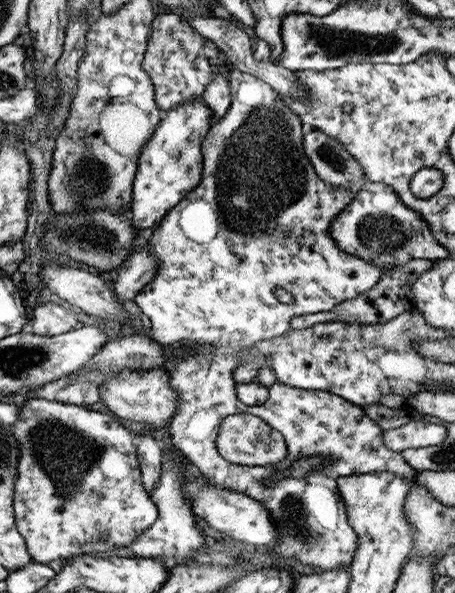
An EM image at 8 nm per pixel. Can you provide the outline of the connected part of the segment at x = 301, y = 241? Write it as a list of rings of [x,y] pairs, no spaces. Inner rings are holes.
[[[243,68],[242,70],[234,71],[233,83],[231,84],[232,106],[226,116],[211,126],[210,132],[206,136],[202,144],[203,149],[203,165],[202,181],[199,185],[192,189],[179,204],[175,206],[174,211],[166,216],[153,231],[149,240],[148,247],[154,251],[154,255],[158,257],[158,269],[156,269],[156,278],[144,286],[138,295],[135,296],[134,302],[140,307],[142,311],[152,323],[151,333],[152,338],[163,345],[172,345],[181,348],[179,356],[173,356],[169,362],[170,382],[172,388],[176,390],[179,396],[179,404],[177,404],[177,412],[171,421],[169,433],[171,434],[171,444],[175,446],[189,460],[192,466],[196,466],[208,480],[221,488],[231,491],[241,492],[257,500],[259,504],[263,504],[269,512],[273,520],[276,520],[276,527],[279,531],[279,541],[275,550],[279,552],[279,556],[284,558],[284,561],[289,561],[295,564],[302,564],[304,569],[313,569],[314,572],[324,572],[325,570],[334,570],[337,566],[350,566],[352,564],[356,549],[358,548],[359,536],[356,531],[348,524],[347,516],[345,515],[345,504],[341,501],[340,493],[337,493],[337,480],[346,475],[380,472],[393,472],[394,474],[401,474],[403,478],[413,478],[418,472],[417,469],[411,467],[401,453],[393,451],[383,443],[383,431],[385,426],[378,424],[372,420],[366,413],[364,405],[352,404],[349,400],[340,396],[328,393],[325,391],[314,391],[305,389],[296,389],[288,387],[284,384],[276,384],[272,389],[272,395],[267,398],[267,402],[258,406],[246,406],[240,402],[239,397],[236,395],[236,382],[232,377],[232,370],[239,366],[239,354],[251,349],[259,340],[268,340],[284,333],[291,331],[291,321],[294,317],[300,317],[304,314],[315,314],[318,312],[327,312],[335,308],[343,300],[354,298],[356,295],[372,289],[374,284],[380,282],[380,278],[384,276],[384,270],[380,269],[376,263],[368,263],[356,255],[350,255],[344,252],[333,242],[328,229],[330,228],[332,219],[345,207],[348,206],[357,193],[355,188],[336,188],[326,184],[323,180],[318,178],[315,173],[314,167],[305,155],[303,147],[304,126],[302,125],[301,118],[296,110],[288,103],[284,103],[280,98],[280,94],[275,90],[271,83],[264,82],[263,78],[258,78],[257,74],[250,74]],[[284,288],[288,294],[293,296],[293,301],[290,304],[280,302],[274,295],[274,290]],[[246,413],[253,414],[261,418],[269,424],[274,430],[280,431],[285,438],[286,448],[288,451],[287,457],[278,462],[278,464],[252,466],[242,466],[241,464],[232,464],[225,458],[222,458],[217,451],[216,439],[218,431],[221,428],[222,421],[226,416]],[[319,456],[325,460],[325,464],[321,466],[320,470],[309,471],[309,474],[294,478],[287,474],[287,468],[291,467],[294,461],[300,457]],[[275,474],[279,474],[279,480],[271,482],[271,478]]]

